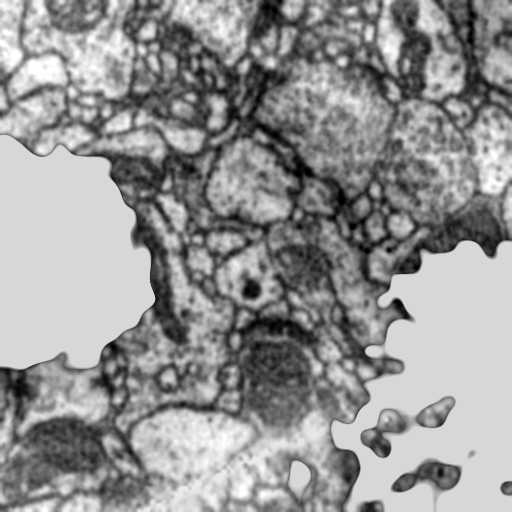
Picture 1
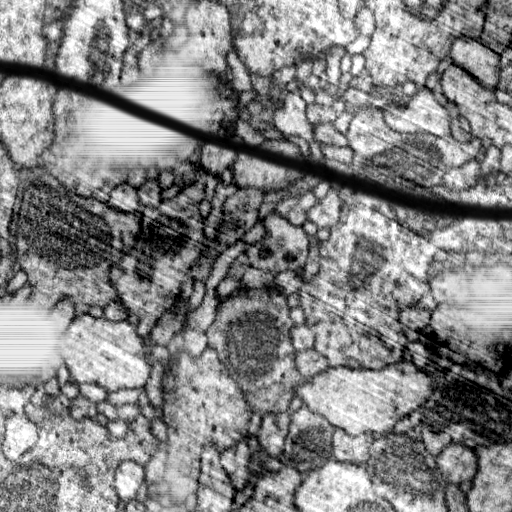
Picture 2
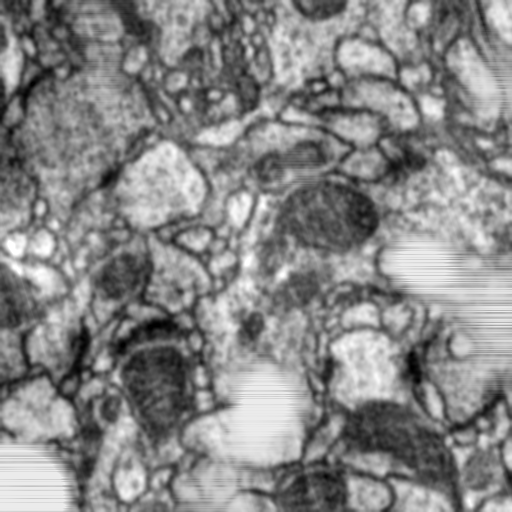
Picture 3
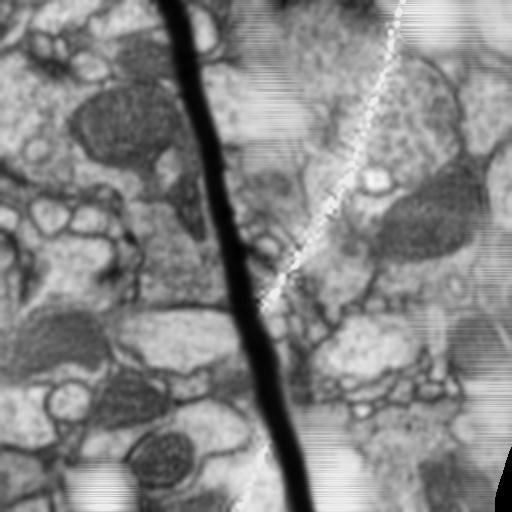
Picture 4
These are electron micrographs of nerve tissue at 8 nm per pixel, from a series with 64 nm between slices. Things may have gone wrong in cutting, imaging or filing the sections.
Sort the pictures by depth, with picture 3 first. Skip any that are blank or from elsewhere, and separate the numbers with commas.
3, 1, 4, 2

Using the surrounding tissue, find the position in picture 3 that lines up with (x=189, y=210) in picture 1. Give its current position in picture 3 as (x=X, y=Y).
(x=228, y=206)

